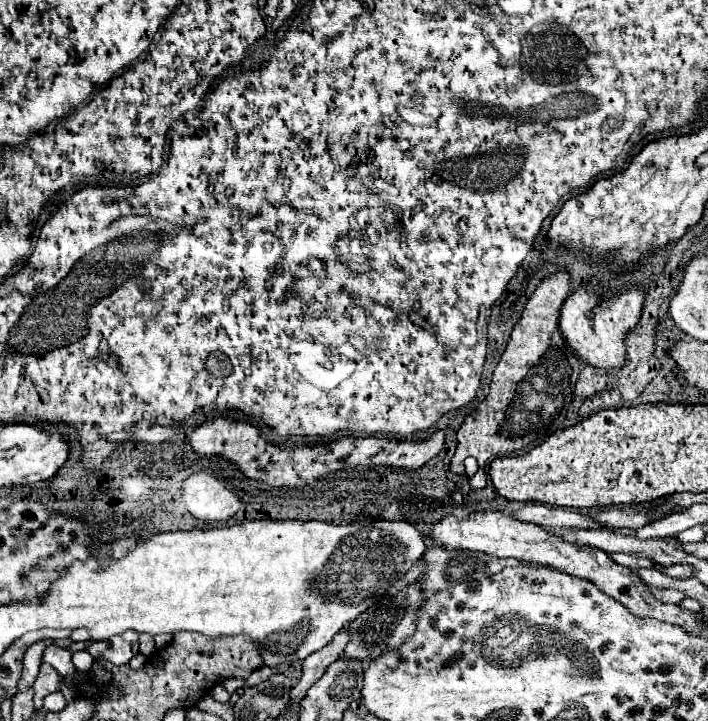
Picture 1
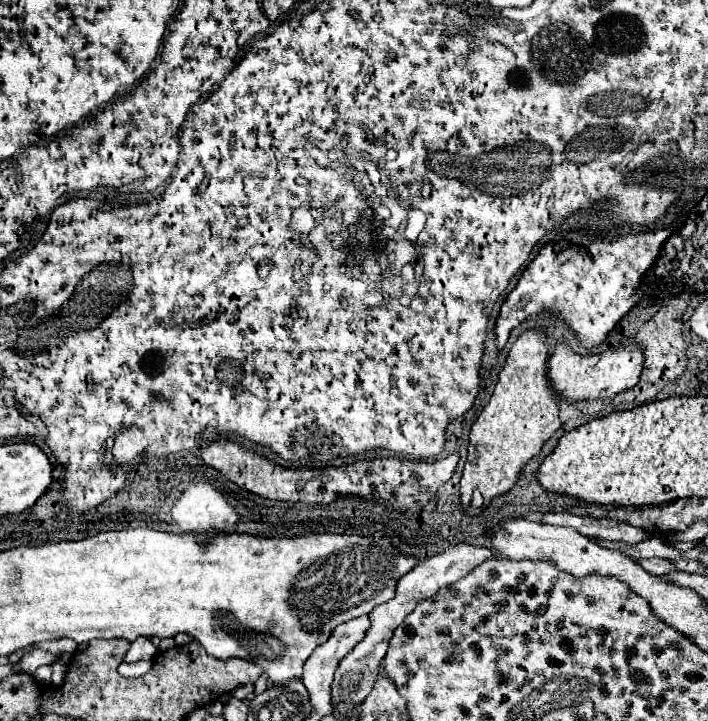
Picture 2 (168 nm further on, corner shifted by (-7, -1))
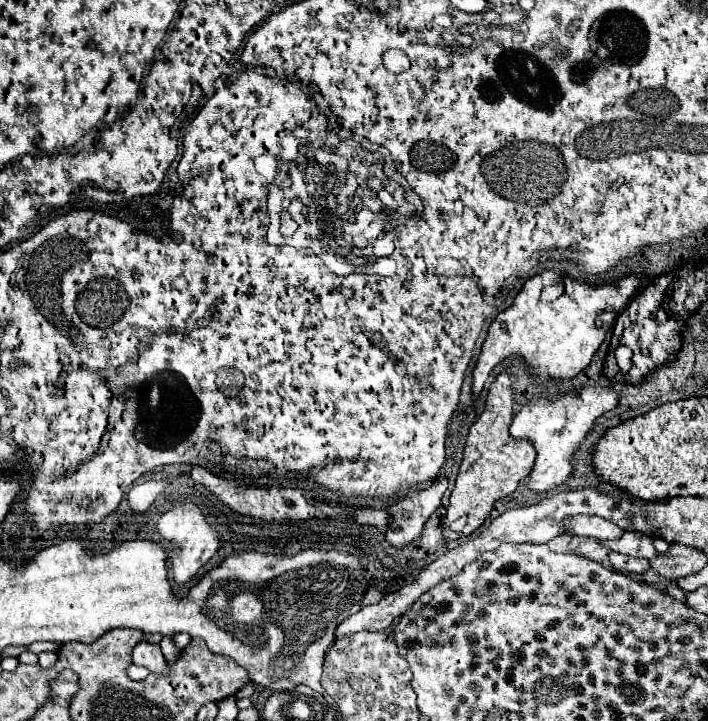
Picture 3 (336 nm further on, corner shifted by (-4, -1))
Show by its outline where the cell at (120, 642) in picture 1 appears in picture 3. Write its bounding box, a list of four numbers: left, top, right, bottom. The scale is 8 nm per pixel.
[133,641,169,675]

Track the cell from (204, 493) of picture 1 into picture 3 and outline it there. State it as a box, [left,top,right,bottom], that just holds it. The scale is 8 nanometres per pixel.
[157,501,219,585]

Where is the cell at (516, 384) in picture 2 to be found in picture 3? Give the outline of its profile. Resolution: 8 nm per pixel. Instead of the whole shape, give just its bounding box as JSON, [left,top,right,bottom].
[445,373,535,539]

